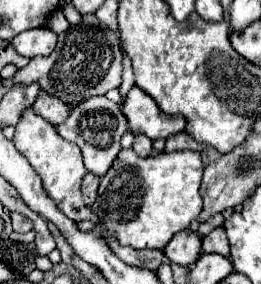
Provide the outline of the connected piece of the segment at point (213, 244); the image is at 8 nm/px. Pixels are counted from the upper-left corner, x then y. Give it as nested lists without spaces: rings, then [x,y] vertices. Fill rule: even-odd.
[[[215,228],[211,234],[203,236],[203,252],[205,254],[215,252],[215,254],[221,254],[221,256],[227,256],[227,258],[231,256],[231,252],[229,252],[229,240],[227,240],[223,228]]]

